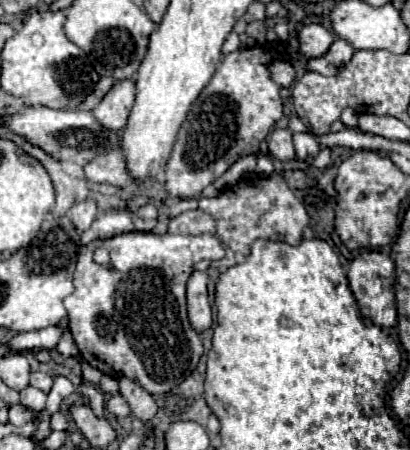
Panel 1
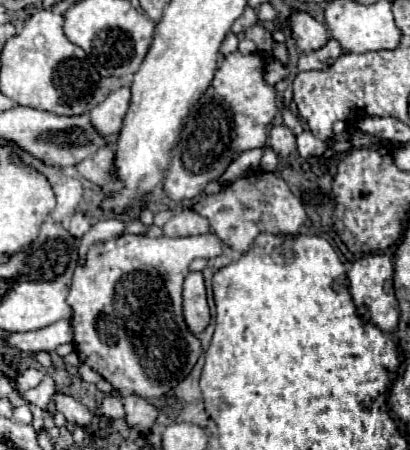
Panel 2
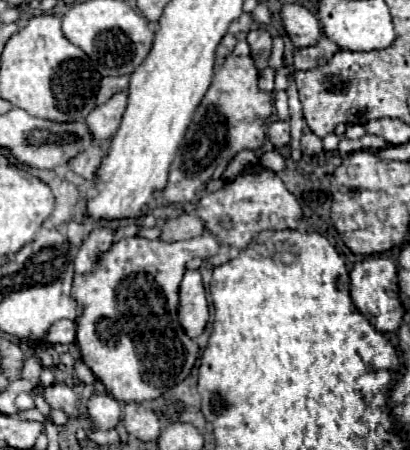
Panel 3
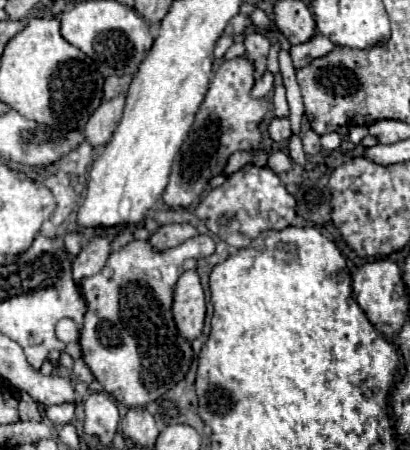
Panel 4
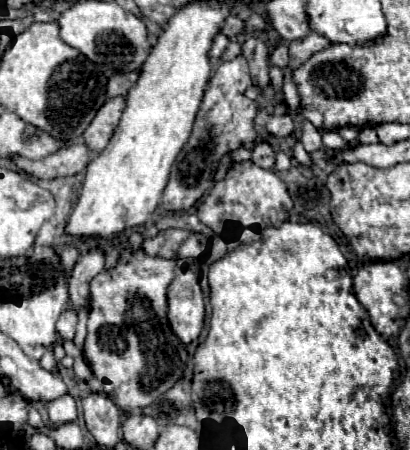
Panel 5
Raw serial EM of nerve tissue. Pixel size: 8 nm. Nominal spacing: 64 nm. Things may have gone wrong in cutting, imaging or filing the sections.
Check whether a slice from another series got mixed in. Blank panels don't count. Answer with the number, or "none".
none

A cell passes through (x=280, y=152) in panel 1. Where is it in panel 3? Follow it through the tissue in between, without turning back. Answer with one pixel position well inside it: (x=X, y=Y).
(x=279, y=134)

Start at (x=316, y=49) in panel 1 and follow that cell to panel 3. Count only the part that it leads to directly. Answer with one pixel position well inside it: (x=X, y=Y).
(x=305, y=30)

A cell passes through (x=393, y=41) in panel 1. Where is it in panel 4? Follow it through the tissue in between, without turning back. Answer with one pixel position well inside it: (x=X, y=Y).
(x=358, y=19)

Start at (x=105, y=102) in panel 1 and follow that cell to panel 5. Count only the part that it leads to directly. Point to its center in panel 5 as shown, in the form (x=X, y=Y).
(x=97, y=136)

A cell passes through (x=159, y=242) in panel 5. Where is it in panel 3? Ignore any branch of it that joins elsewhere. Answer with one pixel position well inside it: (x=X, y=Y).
(x=184, y=227)

